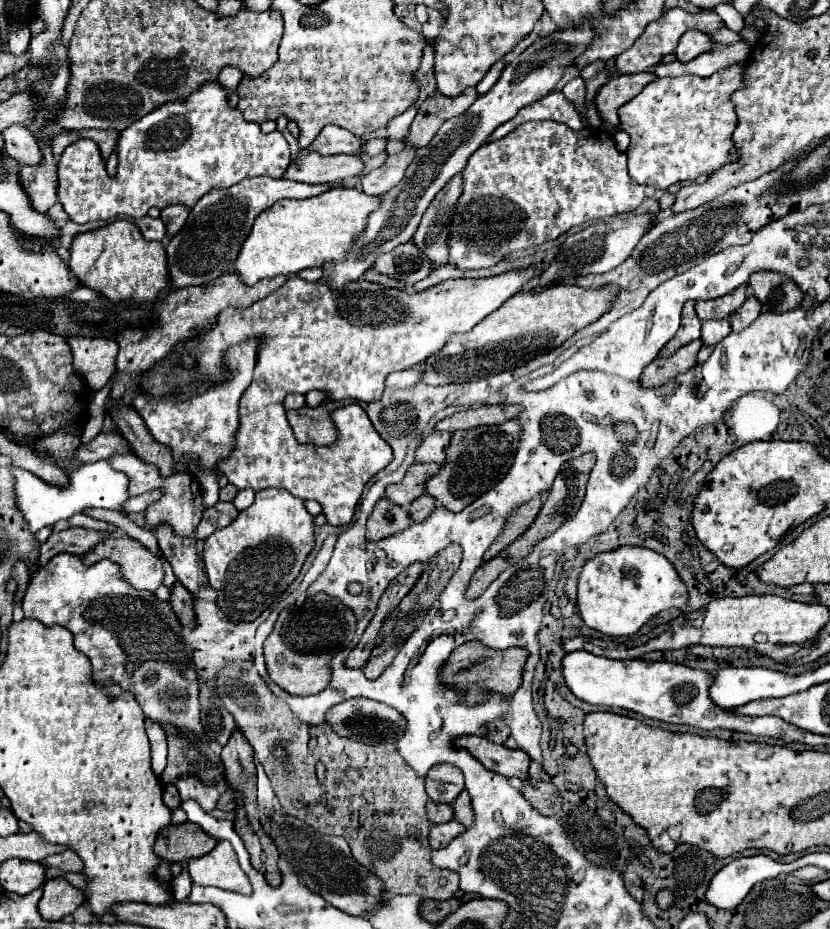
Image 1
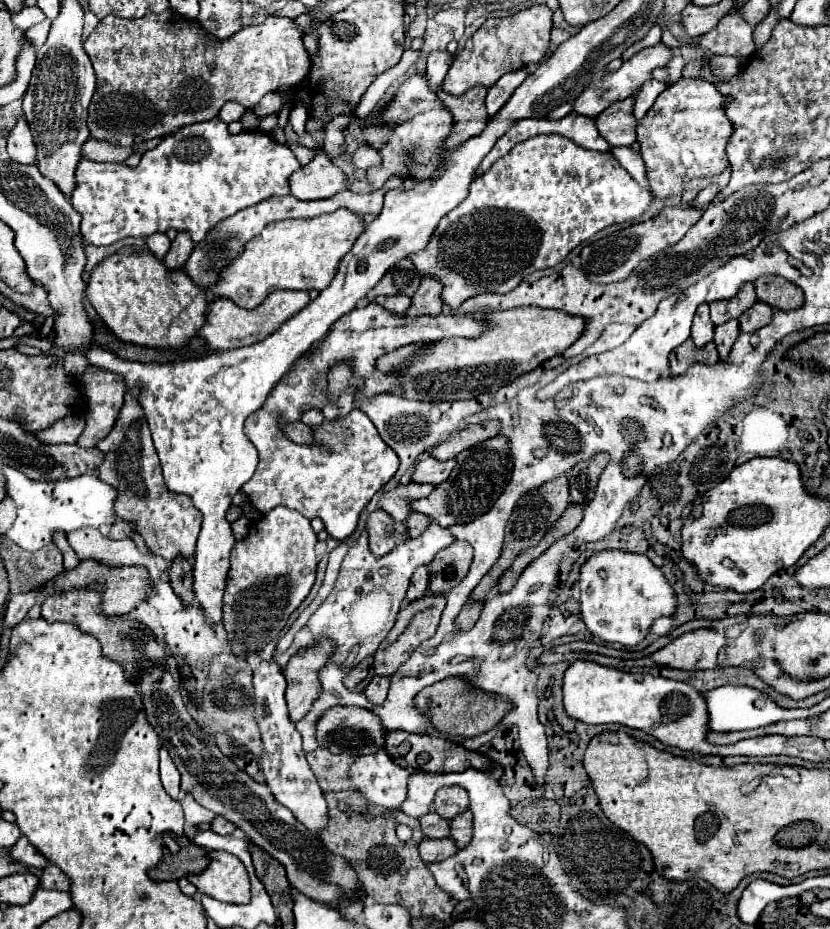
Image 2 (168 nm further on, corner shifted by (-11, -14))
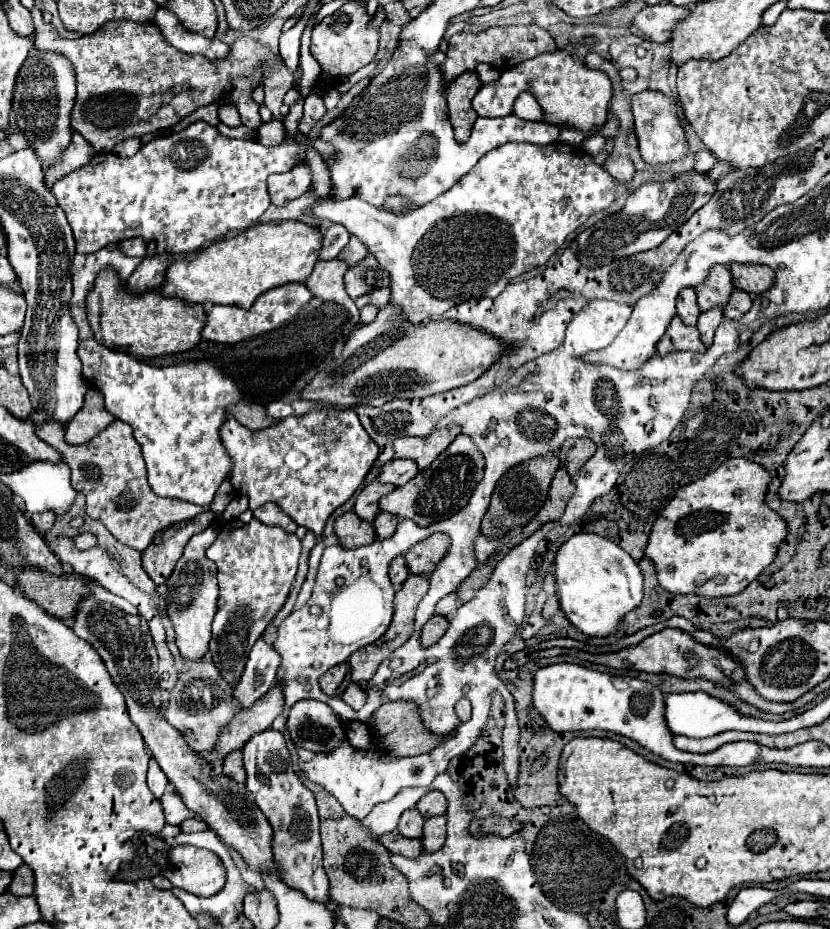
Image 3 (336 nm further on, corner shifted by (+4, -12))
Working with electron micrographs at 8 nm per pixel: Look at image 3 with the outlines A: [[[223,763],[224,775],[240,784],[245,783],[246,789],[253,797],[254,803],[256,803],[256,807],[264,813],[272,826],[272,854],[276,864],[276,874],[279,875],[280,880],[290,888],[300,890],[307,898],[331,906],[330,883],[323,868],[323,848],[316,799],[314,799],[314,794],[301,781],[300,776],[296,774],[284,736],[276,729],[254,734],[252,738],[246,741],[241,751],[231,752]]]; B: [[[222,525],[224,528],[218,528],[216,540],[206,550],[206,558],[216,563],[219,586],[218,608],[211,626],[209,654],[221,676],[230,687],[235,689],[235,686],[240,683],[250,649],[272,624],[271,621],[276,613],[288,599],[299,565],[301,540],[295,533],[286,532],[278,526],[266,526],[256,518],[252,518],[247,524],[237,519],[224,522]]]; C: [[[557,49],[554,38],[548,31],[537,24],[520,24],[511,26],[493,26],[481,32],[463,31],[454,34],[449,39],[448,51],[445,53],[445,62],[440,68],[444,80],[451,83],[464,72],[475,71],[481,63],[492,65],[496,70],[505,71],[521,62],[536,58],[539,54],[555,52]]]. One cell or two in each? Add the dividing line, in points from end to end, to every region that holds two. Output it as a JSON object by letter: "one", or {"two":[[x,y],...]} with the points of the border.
{"A":{"two":[[241,751],[243,767],[245,782]]},"B":"one","C":"one"}

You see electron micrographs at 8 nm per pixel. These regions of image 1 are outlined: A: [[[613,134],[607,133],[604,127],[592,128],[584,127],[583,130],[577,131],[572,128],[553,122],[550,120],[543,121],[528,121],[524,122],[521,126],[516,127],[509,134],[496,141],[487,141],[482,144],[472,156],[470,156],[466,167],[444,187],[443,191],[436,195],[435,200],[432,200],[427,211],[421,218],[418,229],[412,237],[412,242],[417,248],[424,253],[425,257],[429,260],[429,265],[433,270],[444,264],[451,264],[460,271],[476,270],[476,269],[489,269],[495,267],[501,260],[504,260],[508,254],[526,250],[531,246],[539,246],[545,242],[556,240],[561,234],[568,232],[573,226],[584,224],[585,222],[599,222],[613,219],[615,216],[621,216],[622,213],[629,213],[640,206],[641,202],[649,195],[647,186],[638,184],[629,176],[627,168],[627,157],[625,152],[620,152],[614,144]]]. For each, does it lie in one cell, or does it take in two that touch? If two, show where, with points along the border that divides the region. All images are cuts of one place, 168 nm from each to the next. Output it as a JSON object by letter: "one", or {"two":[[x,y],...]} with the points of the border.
{"A":{"two":[[461,175],[462,189],[455,201],[451,217],[448,221],[446,239],[447,262]]}}

